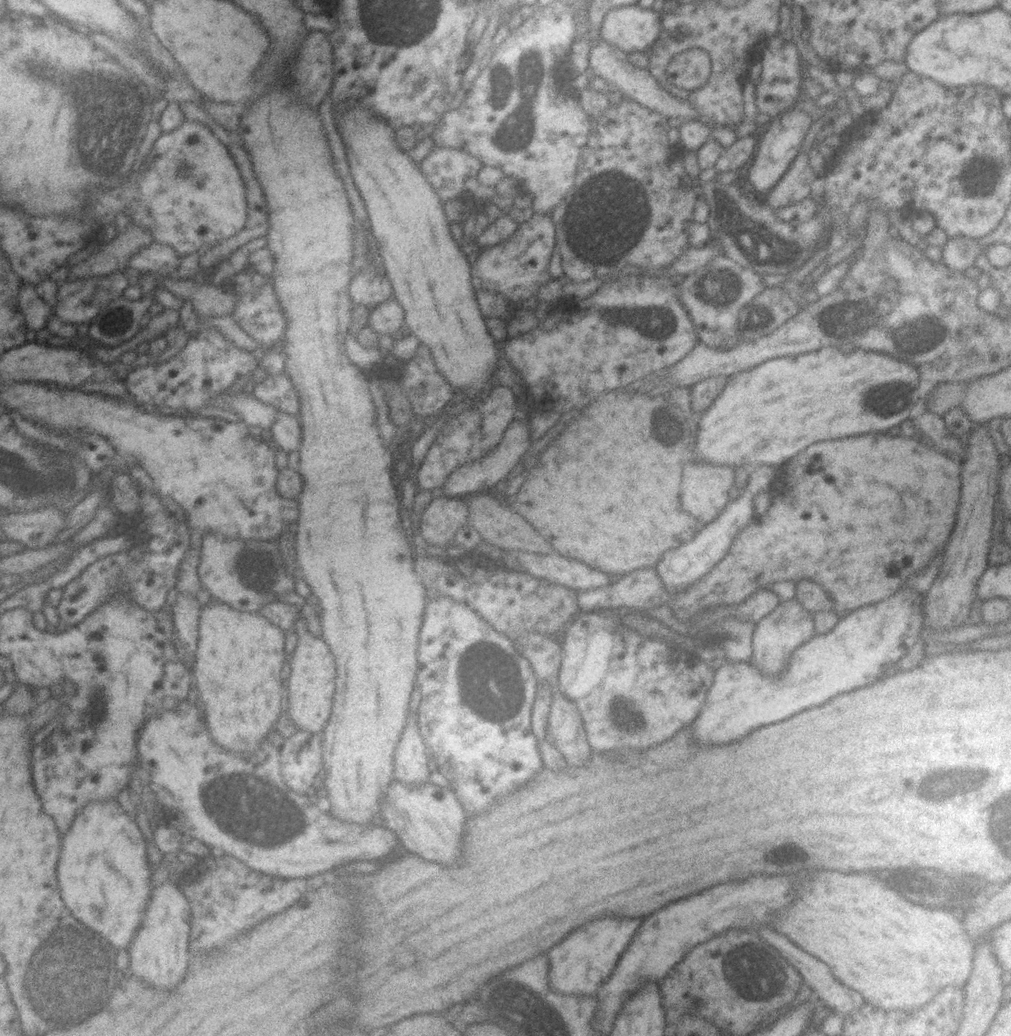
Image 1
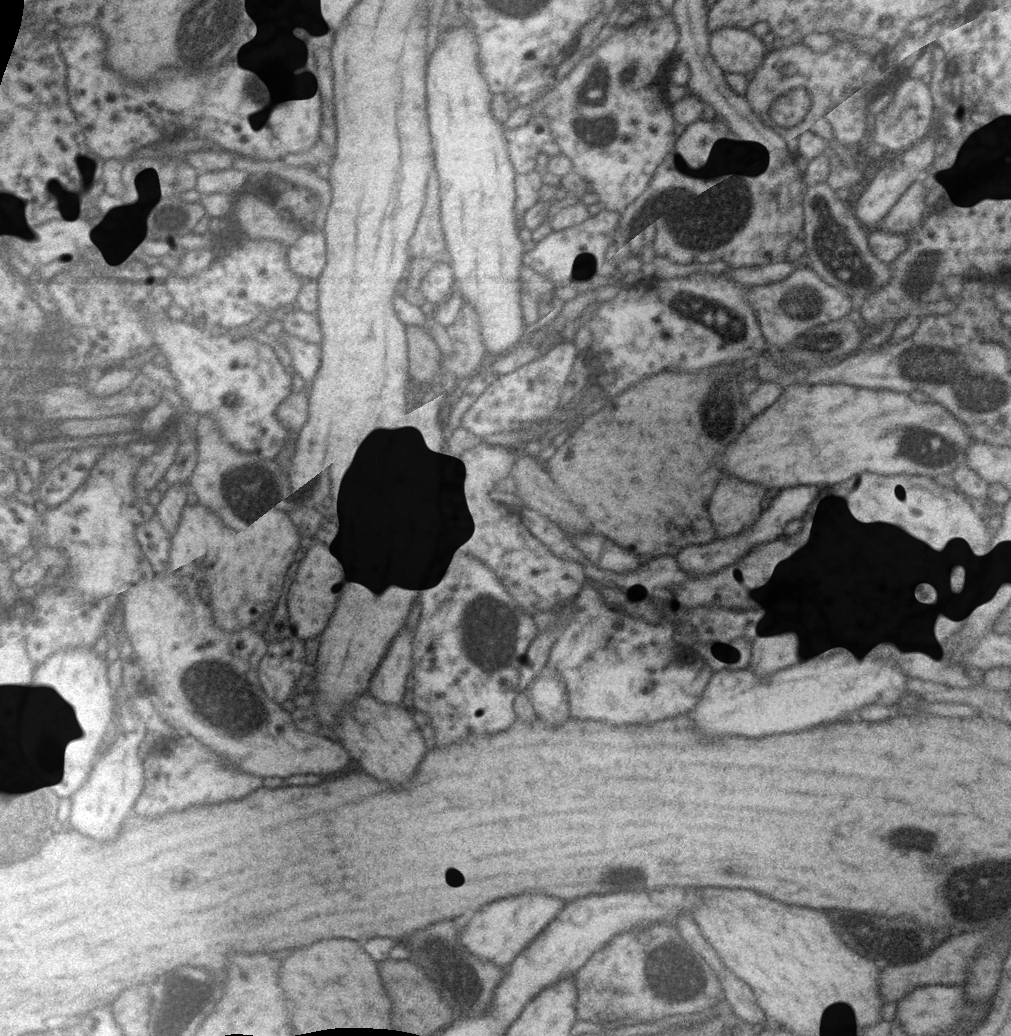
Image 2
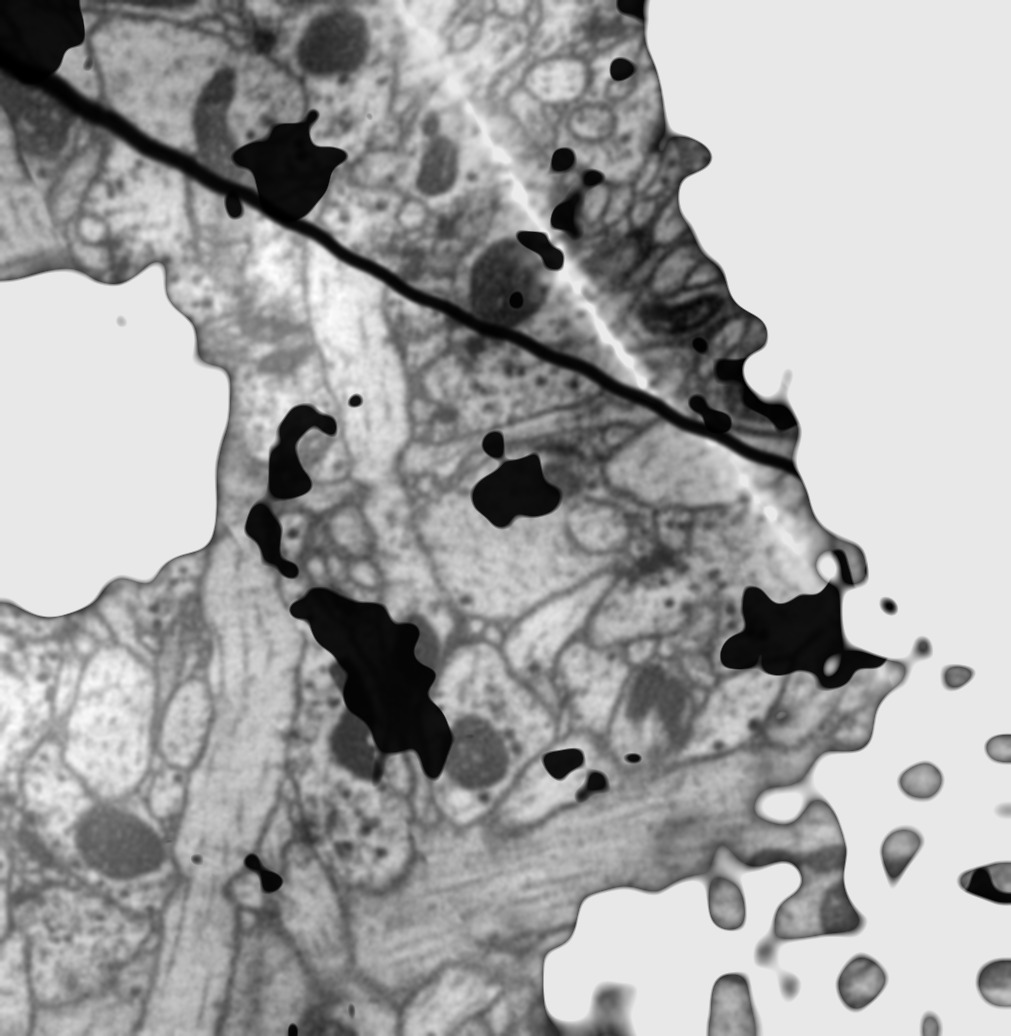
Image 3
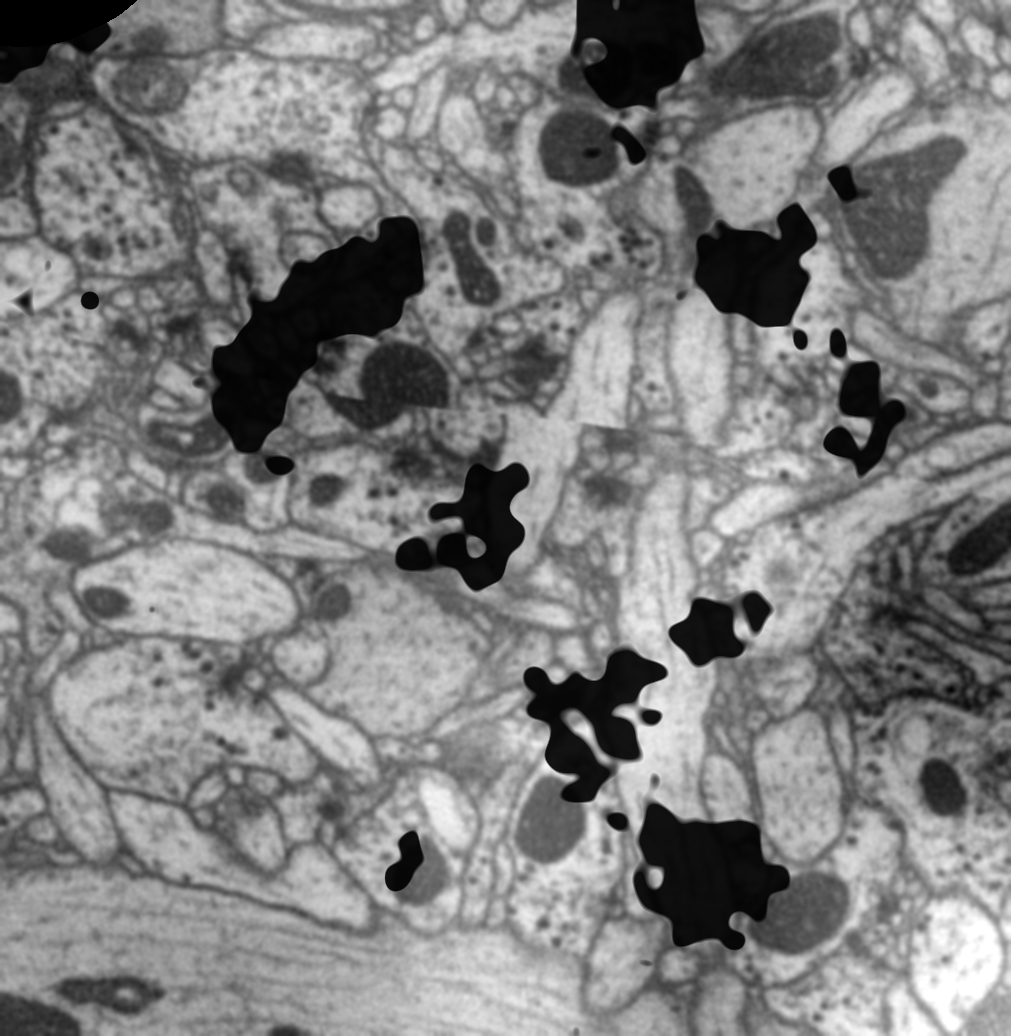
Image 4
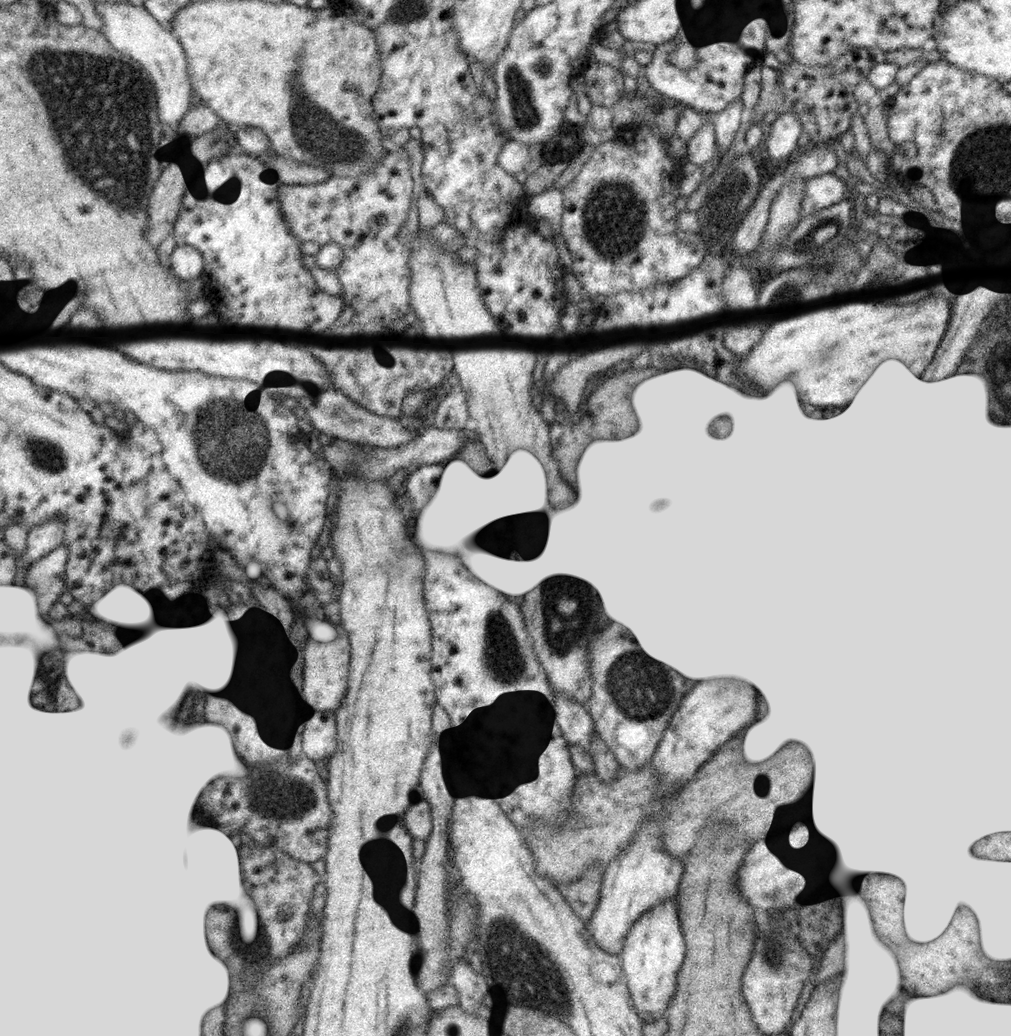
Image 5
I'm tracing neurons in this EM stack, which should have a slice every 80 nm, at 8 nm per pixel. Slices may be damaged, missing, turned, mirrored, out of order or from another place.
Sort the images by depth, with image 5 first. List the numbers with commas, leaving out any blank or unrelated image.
5, 3, 4, 1, 2

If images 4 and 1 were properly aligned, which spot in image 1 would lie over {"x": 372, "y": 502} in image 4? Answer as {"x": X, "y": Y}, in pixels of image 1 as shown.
{"x": 617, "y": 340}

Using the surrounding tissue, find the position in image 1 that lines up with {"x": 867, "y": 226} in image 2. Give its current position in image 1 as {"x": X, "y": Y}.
{"x": 764, "y": 198}

